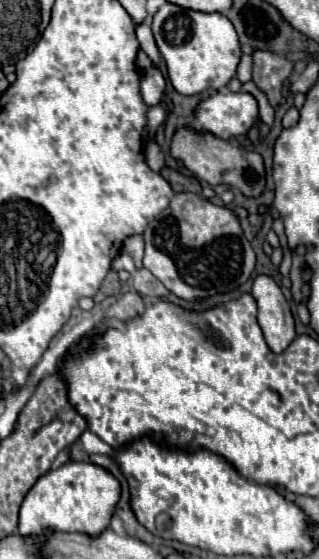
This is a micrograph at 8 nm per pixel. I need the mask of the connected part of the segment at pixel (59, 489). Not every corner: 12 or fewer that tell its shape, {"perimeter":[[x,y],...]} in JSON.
{"perimeter":[[68,461],[42,475],[20,507],[22,535],[96,537],[120,481]]}

